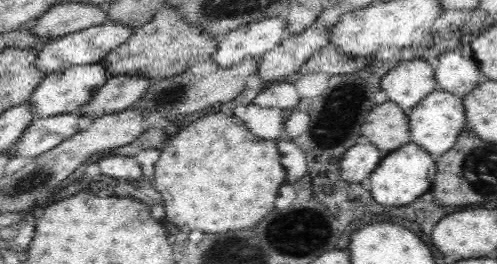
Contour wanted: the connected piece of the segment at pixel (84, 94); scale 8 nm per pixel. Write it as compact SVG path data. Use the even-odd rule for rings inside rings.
M102 61L82 64L63 69L58 72L46 74L30 95L28 104L32 106L32 119L47 118L63 113L72 113L79 110L96 95L96 92L109 79Z

